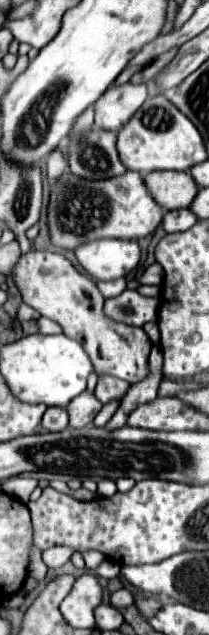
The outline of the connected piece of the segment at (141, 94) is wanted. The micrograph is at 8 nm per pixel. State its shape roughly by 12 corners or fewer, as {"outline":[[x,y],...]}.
{"outline":[[146,84],[110,86],[96,126],[122,130],[146,98]]}

